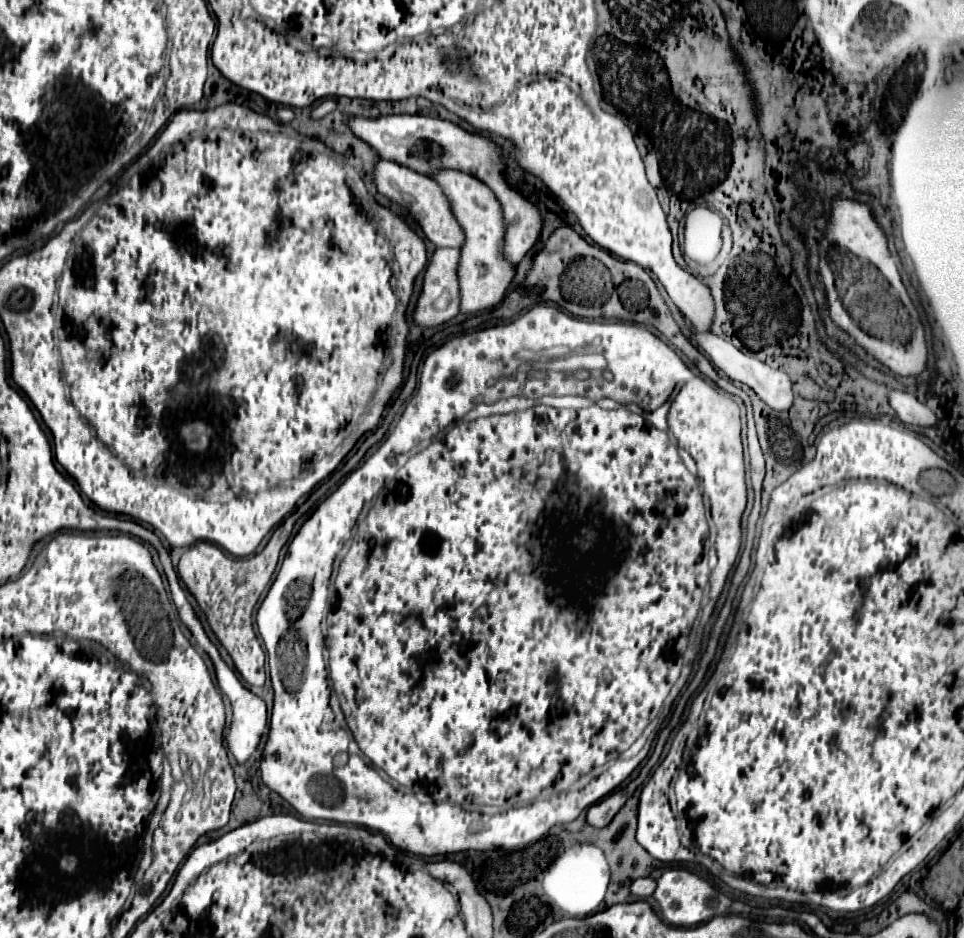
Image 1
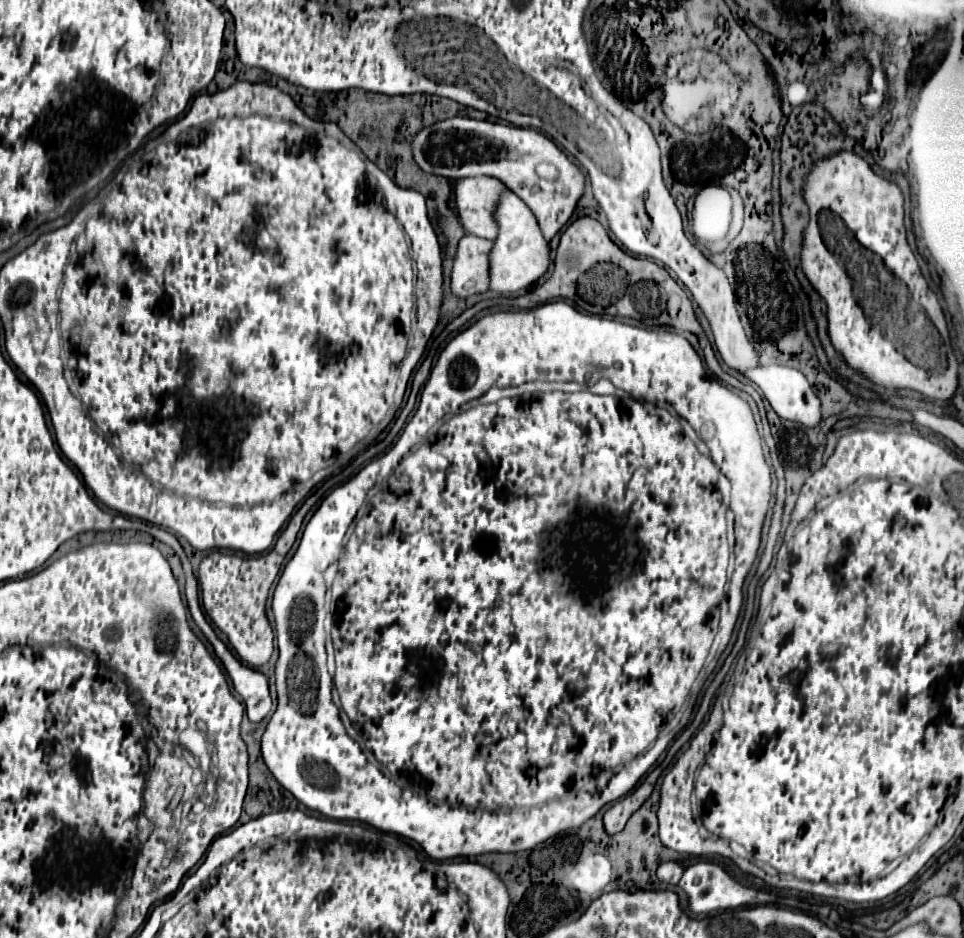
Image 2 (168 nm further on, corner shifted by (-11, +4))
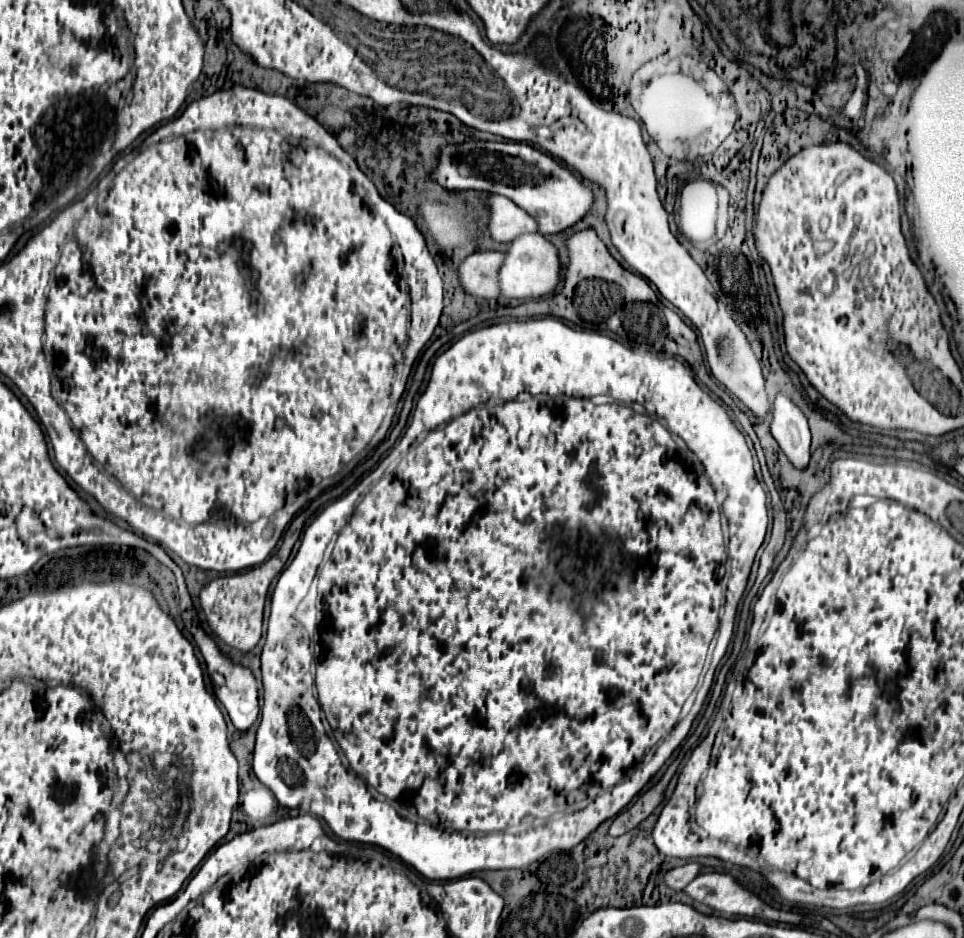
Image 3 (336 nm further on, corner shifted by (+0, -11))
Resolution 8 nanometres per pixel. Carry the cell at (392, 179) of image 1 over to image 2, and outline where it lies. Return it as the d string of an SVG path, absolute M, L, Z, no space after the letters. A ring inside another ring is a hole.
M474 176L456 180L458 220L468 234L494 240L498 224L494 220L494 206L508 188L490 176Z

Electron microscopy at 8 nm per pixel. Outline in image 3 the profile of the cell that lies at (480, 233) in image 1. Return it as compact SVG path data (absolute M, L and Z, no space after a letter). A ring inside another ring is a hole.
M523 233L513 239L505 251L505 261L499 271L501 297L507 299L537 299L549 295L559 283L559 257L555 247L539 233Z

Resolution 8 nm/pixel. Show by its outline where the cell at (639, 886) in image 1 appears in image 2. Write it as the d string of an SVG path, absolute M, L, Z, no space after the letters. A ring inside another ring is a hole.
M662 862L660 868L658 868L658 878L662 882L668 882L668 884L678 884L680 878L682 878L682 872L684 872L682 864L678 864L678 862Z

